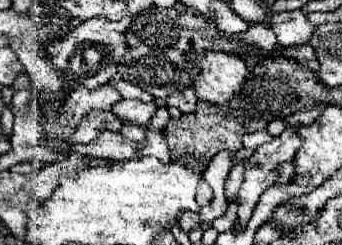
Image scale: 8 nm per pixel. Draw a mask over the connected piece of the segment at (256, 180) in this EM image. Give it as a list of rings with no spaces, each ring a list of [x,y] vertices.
[[[286,128],[280,136],[276,136],[270,144],[262,144],[256,148],[256,154],[248,160],[248,168],[244,174],[244,184],[240,188],[240,206],[238,206],[238,220],[236,228],[242,228],[254,210],[260,194],[276,184],[278,180],[278,166],[286,160],[292,160],[302,144],[300,134],[294,128]]]

